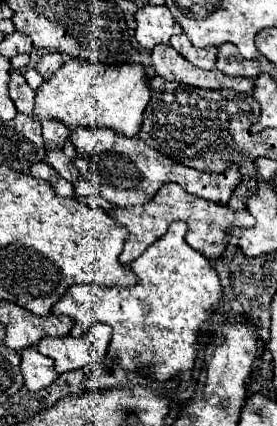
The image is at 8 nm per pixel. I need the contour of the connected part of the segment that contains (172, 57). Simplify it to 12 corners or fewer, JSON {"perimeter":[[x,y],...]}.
{"perimeter":[[170,45],[152,49],[166,81],[252,95],[254,81],[194,67]]}

